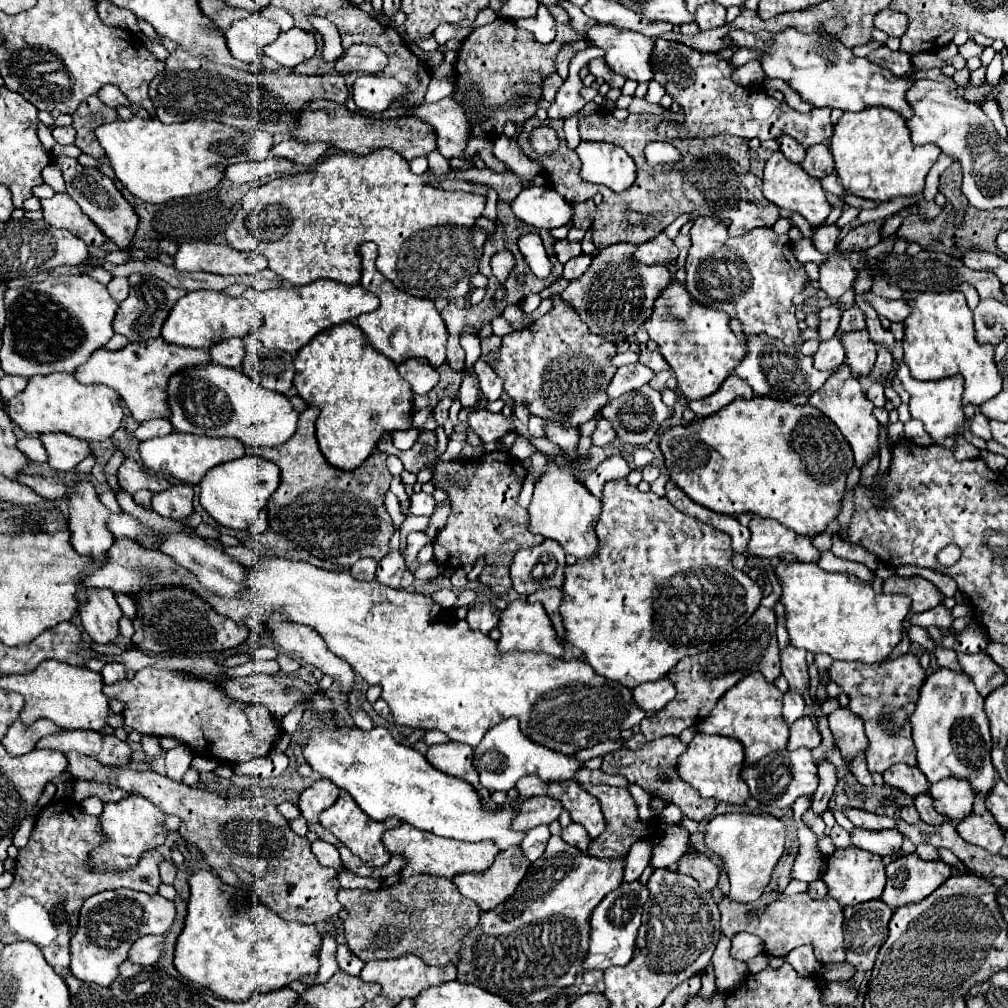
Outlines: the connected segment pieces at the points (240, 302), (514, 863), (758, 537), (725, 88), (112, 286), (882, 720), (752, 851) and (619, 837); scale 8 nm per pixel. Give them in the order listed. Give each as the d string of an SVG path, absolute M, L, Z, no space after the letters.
M191 291L181 297L169 317L163 323L161 337L169 343L209 349L213 343L219 343L229 337L245 337L249 331L255 331L261 325L261 315L245 297L229 297L219 291Z
M509 847L499 851L487 871L457 875L453 877L453 883L461 895L473 899L483 911L487 911L489 907L503 903L507 895L515 891L529 865L529 859L521 853L519 847Z
M753 517L749 523L751 555L773 559L781 553L793 553L799 561L819 561L821 553L813 547L811 539L805 535L797 535L775 519Z
M657 39L651 63L653 63L655 81L665 85L673 101L677 101L683 107L685 119L697 125L699 131L705 133L707 137L729 133L735 137L747 137L747 139L757 137L765 141L789 135L797 139L803 147L813 147L833 135L829 107L811 109L809 113L799 113L791 109L787 103L769 97L763 87L741 87L731 79L731 73L735 69L731 59L721 59L719 55L713 53L689 51L689 47L681 47L681 43L669 43Z
M113 277L111 283L107 285L107 289L109 289L109 295L111 295L117 303L121 303L123 299L127 299L127 293L129 293L129 281L127 281L125 277Z
M907 653L901 655L899 659L875 665L833 661L829 667L829 677L843 689L843 693L847 693L849 697L847 709L863 719L865 733L869 739L867 769L871 773L883 775L889 767L897 763L905 763L911 767L917 765L917 751L911 737L909 717L915 711L919 689L927 677L925 669L919 665L919 657Z
M725 813L717 815L707 823L705 843L707 847L727 865L731 881L729 897L741 903L751 903L761 897L767 887L773 867L783 855L785 847L785 825L771 813Z
M581 785L581 787L599 799L599 805L601 805L601 811L605 817L605 831L597 839L589 841L587 855L593 855L597 859L621 859L621 857L627 857L629 847L635 841L649 839L651 835L657 833L657 819L641 821L639 813L637 813L637 805L627 789L611 787L611 785Z

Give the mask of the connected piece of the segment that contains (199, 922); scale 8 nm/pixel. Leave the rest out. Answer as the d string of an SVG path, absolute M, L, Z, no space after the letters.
M195 871L189 879L189 905L185 927L175 943L173 965L189 981L211 989L215 995L227 1001L247 1001L257 993L271 993L287 987L291 981L299 981L305 975L319 971L319 949L321 937L315 925L301 925L297 921L285 921L277 913L269 911L251 895L229 887L217 879L211 871Z

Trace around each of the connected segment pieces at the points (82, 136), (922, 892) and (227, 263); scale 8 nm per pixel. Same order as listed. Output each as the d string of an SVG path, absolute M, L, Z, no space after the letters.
M93 95L93 97L87 97L71 117L73 117L73 127L77 131L75 145L83 153L95 159L105 157L105 151L99 147L99 141L95 137L95 129L99 125L117 121L117 113L111 107L105 107L97 95Z
M915 853L895 859L887 865L887 885L881 901L891 909L923 901L951 875L951 867L943 861L923 861Z
M191 241L179 245L175 267L179 271L207 271L217 275L255 275L267 267L267 259L257 253L241 253L229 245Z

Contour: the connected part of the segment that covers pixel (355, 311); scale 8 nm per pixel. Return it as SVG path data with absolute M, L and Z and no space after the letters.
M319 279L315 283L303 287L281 287L257 293L253 305L263 315L263 325L257 329L259 341L267 349L281 349L289 353L297 353L303 345L307 345L317 333L351 321L361 313L371 313L379 307L379 299L365 291L361 285L341 285L337 281Z

